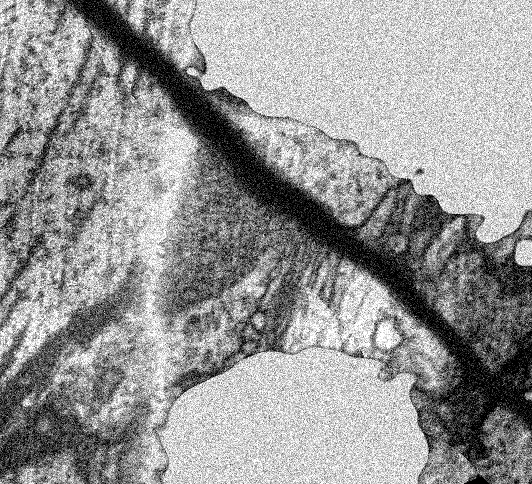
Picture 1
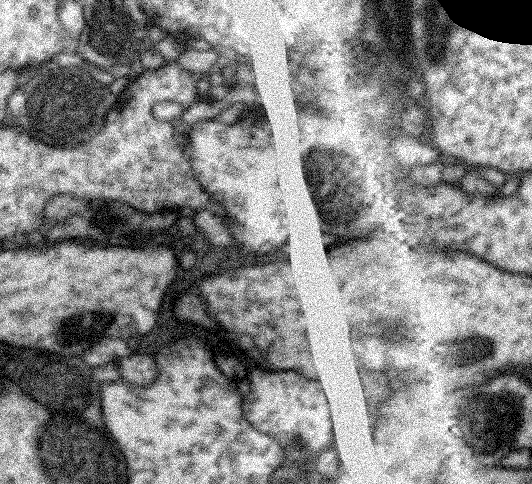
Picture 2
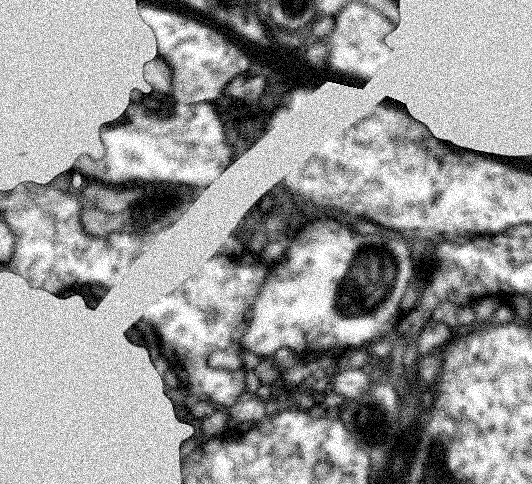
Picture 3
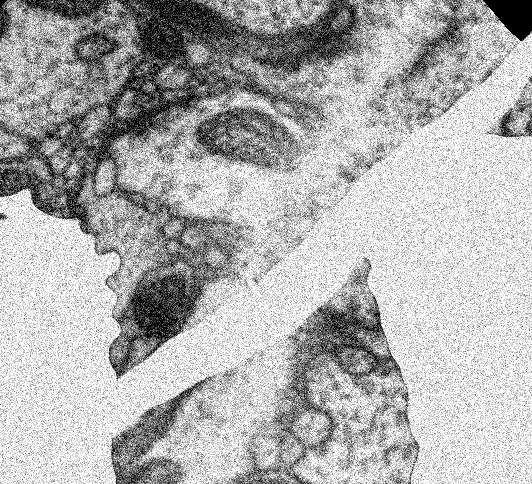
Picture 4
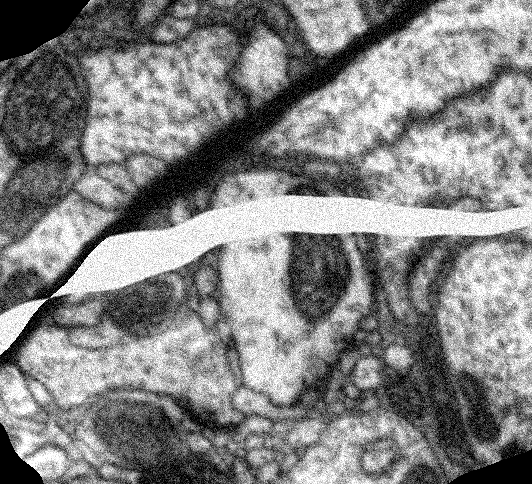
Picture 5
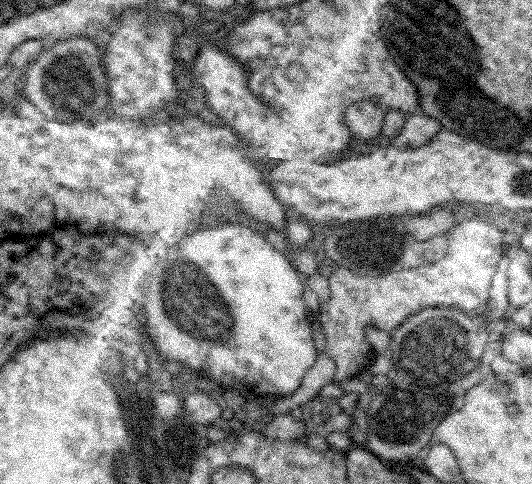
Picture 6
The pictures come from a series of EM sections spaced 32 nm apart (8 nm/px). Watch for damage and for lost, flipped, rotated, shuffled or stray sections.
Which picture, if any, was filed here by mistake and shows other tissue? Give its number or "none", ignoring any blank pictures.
1

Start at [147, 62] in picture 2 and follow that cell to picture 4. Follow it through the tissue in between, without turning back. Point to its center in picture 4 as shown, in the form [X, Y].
[58, 161]

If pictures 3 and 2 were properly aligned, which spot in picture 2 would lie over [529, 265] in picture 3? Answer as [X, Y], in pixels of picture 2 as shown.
[511, 225]

